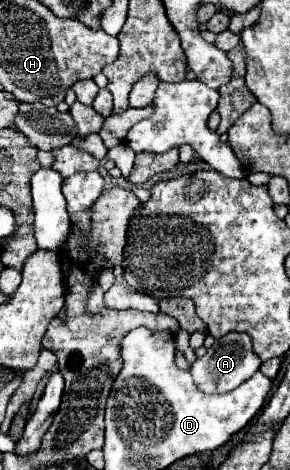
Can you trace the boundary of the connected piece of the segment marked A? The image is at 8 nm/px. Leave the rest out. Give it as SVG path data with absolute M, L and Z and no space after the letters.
M227 333L225 337L217 339L213 347L209 347L207 353L191 365L191 373L195 385L203 393L229 393L243 381L247 381L259 369L259 365L261 361L251 349L251 339L245 337L245 333Z

